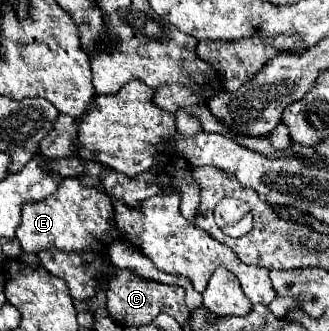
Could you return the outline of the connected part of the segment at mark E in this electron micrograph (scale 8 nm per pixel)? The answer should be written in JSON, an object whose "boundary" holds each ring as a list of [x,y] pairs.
{"boundary":[[[63,179],[57,193],[41,203],[23,207],[23,219],[17,227],[17,239],[25,253],[41,253],[59,249],[67,253],[99,251],[113,243],[113,205],[111,199],[97,189],[85,189],[77,179]]]}

